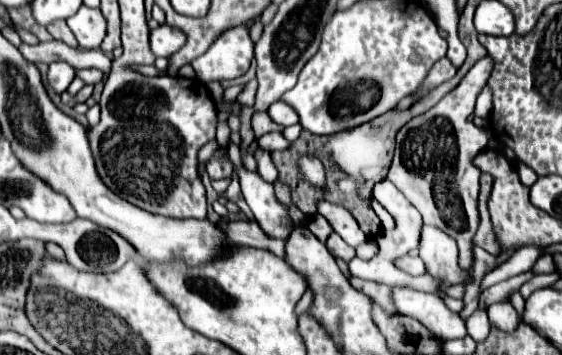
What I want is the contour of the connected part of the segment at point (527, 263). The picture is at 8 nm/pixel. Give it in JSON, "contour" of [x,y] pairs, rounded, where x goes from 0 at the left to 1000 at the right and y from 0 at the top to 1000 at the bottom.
{"contour":[[[931,690],[927,701],[920,701],[909,718],[906,735],[899,735],[891,752],[877,758],[874,769],[867,769],[856,792],[856,825],[872,806],[906,786],[906,780],[916,780],[918,775],[934,769],[934,763],[945,763],[963,713],[966,713],[966,696],[959,696],[959,690]]]}

